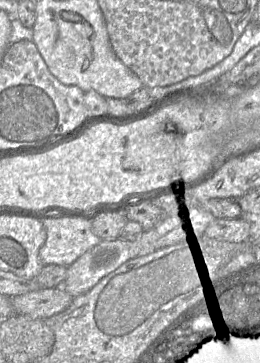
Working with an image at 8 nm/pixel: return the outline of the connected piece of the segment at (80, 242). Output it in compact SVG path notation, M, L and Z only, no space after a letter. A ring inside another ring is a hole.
M54 218L42 220L46 240L39 250L43 265L68 267L101 240L92 229L91 222L81 218Z

